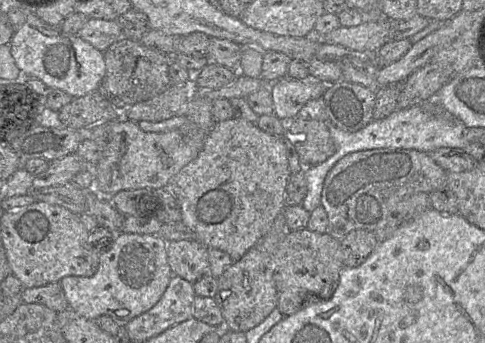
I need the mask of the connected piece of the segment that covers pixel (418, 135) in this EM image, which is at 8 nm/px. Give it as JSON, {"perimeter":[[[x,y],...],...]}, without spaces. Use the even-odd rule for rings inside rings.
{"perimeter":[[[434,100],[406,109],[397,109],[386,118],[373,119],[368,125],[356,132],[343,131],[328,120],[325,123],[334,141],[336,151],[324,162],[304,168],[307,194],[301,205],[310,213],[321,206],[321,194],[326,175],[347,154],[379,148],[416,149],[420,152],[429,153],[442,147],[463,150],[469,144],[466,134],[466,128],[468,127],[455,119]]]}

